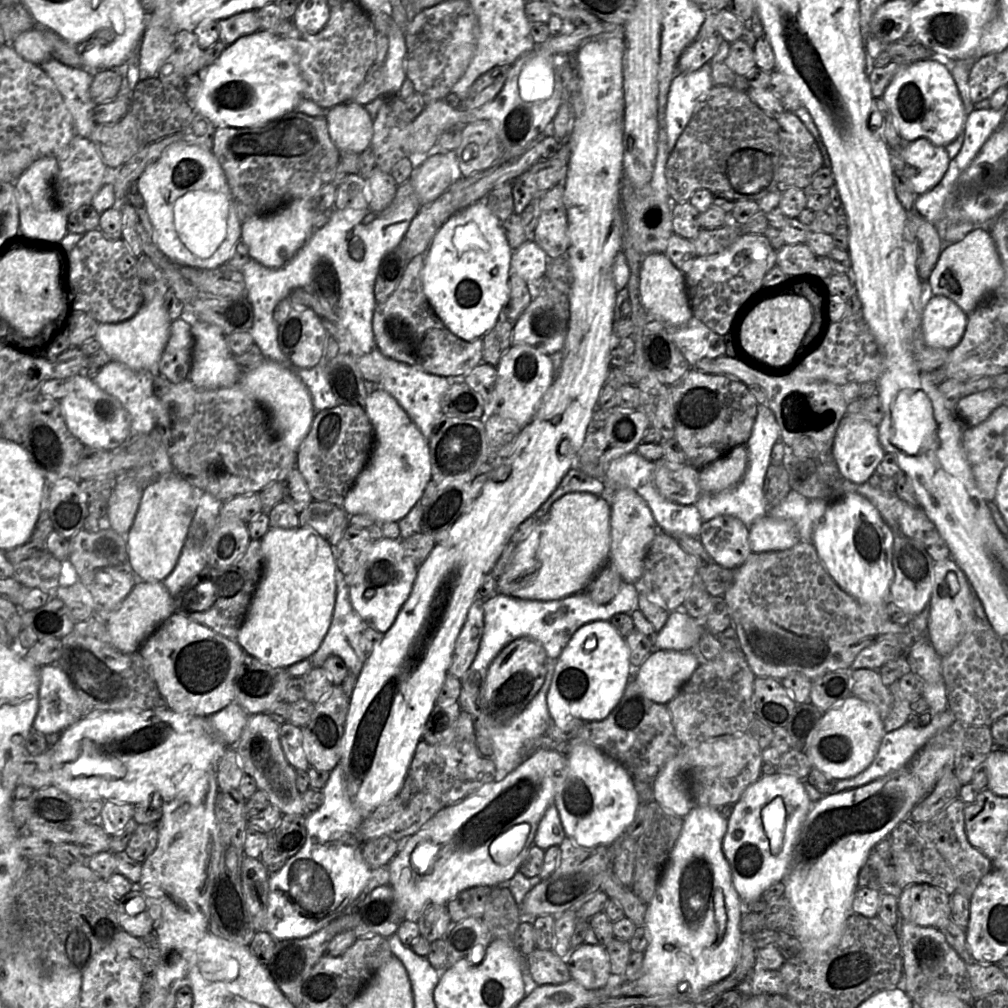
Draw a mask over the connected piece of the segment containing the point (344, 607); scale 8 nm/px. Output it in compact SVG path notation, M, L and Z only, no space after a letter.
M336 568L336 575L336 603L331 626L320 647L311 656L310 659L304 659L287 667L287 670L292 677L304 676L311 669L312 666L322 667L325 660L331 655L341 657L346 663L348 670L356 676L360 674L366 662L368 655L361 648L361 635L366 626L352 607L349 597L349 586L347 584L347 577L342 574L338 568Z

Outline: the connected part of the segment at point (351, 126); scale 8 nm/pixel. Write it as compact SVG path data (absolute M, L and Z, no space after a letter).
M347 101L325 112L329 135L340 152L360 154L370 147L373 120L363 105Z

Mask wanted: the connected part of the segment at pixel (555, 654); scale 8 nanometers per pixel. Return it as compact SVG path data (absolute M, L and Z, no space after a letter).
M624 582L616 596L603 605L595 603L586 592L552 601L525 600L503 594L486 600L483 606L484 631L480 647L470 669L461 679L458 702L462 710L468 712L471 718L477 718L478 714L484 716L490 726L497 729L496 721L481 707L481 691L489 666L506 645L518 638L529 637L544 648L549 661L554 664L574 633L583 625L594 621L610 621L618 613L631 614L638 610L638 594L638 586Z

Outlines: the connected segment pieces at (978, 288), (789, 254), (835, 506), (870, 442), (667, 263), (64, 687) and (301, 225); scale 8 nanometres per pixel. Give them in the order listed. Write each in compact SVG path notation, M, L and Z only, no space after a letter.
M977 228L963 240L947 246L928 279L929 292L953 300L966 314L973 312L1001 284L1004 269L987 228Z
M806 243L785 244L776 252L776 265L786 274L815 273L817 256Z
M849 493L828 504L812 536L812 544L835 583L865 603L888 601L894 578L892 548L895 534L877 508L865 497Z
M849 415L841 420L830 455L844 478L856 484L866 483L876 472L885 454L879 442L878 427Z
M650 253L643 257L639 273L639 292L646 311L661 318L670 328L682 327L693 317L684 274L664 253Z
M57 664L40 668L38 712L34 730L50 735L64 731L82 715L81 701L66 672Z
M296 199L276 213L243 222L240 238L247 245L252 260L278 269L294 258L313 233L313 216L313 200Z

